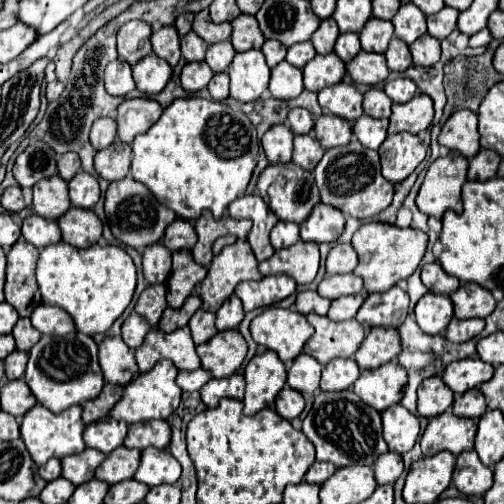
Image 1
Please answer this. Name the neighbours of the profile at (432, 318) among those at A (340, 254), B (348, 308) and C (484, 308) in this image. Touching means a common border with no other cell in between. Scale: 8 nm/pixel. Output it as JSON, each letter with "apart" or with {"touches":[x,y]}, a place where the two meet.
{"A":"apart","B":"apart","C":{"touches":[453,305]}}

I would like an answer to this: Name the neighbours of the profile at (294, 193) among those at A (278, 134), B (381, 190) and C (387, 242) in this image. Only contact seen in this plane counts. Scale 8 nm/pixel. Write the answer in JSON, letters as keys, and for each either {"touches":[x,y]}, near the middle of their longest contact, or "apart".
{"A":{"touches":[279,162]},"B":{"touches":[317,185]},"C":"apart"}

